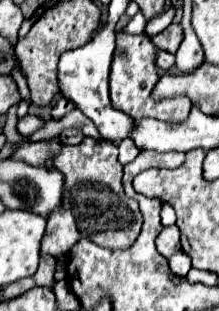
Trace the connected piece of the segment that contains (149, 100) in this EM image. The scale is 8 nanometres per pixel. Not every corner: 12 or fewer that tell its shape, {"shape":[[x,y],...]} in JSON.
{"shape":[[119,31],[109,73],[113,109],[181,123],[189,97],[155,103],[159,49]]}

